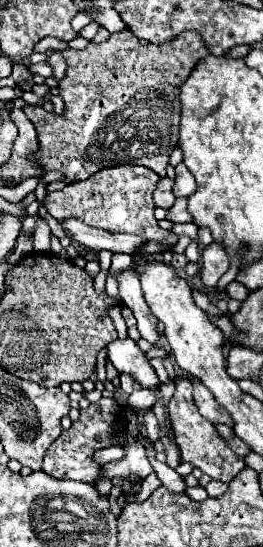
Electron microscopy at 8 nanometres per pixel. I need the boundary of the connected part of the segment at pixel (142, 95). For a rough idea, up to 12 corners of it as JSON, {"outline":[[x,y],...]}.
{"outline":[[197,32],[61,52],[65,114],[25,106],[43,172],[161,178]]}

